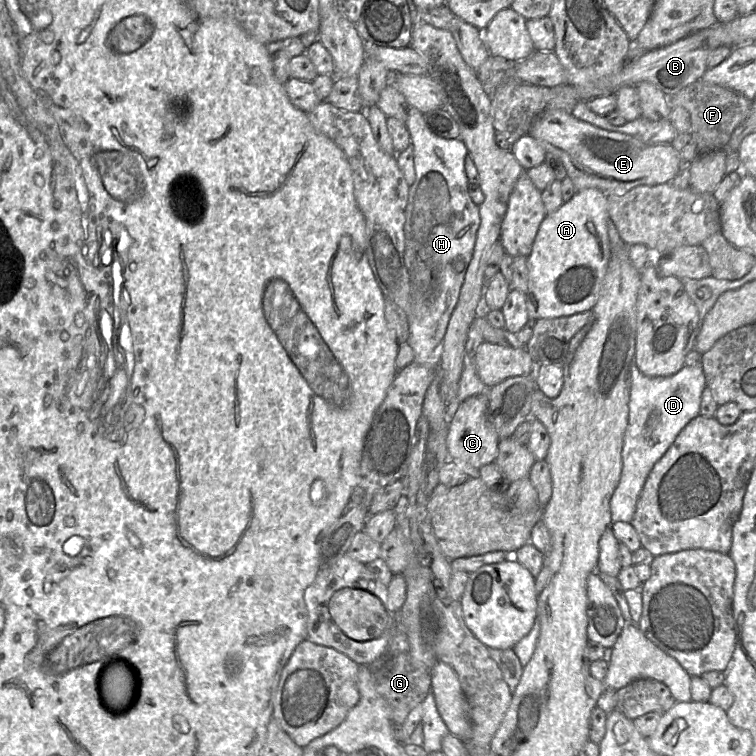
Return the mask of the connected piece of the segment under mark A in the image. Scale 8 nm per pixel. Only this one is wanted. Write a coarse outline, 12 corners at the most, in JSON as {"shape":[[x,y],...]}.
{"shape":[[576,191],[527,256],[529,320],[593,308],[607,195]]}

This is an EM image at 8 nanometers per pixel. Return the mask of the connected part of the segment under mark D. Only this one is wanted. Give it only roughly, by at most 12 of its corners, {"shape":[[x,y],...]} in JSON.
{"shape":[[630,365],[612,524],[632,521],[653,466],[701,415],[702,366]]}

